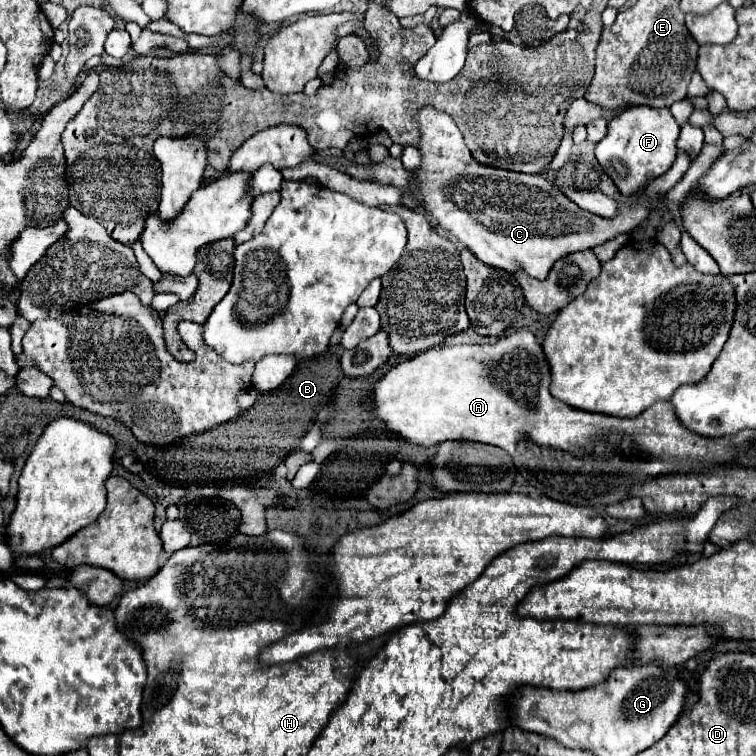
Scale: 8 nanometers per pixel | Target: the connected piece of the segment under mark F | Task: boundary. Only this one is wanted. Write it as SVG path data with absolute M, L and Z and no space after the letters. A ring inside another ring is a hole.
M629 106L609 122L607 136L595 148L595 158L601 164L601 168L605 170L605 174L615 182L619 192L623 196L633 196L639 190L643 190L647 186L647 182L651 182L653 178L659 178L661 174L665 174L673 166L673 162L677 158L677 146L675 146L677 136L679 136L679 124L675 122L669 108Z

